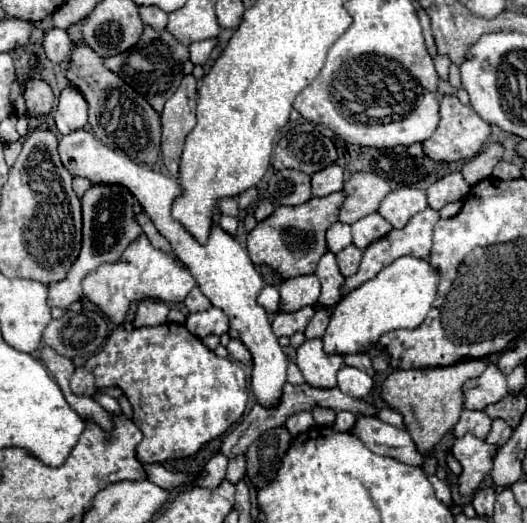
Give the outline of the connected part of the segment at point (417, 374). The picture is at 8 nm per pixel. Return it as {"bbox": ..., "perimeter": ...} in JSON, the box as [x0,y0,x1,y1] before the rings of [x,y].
{"bbox":[380,359,486,457],"perimeter":[[[486,359],[462,361],[458,365],[436,367],[436,369],[408,369],[408,371],[400,369],[388,375],[388,379],[382,385],[380,397],[390,409],[398,411],[404,417],[404,427],[410,433],[416,449],[420,449],[422,457],[428,457],[442,439],[442,435],[450,431],[460,419],[460,413],[464,409],[462,391],[460,391],[462,383],[472,377],[478,377],[484,369],[486,369]]]}

